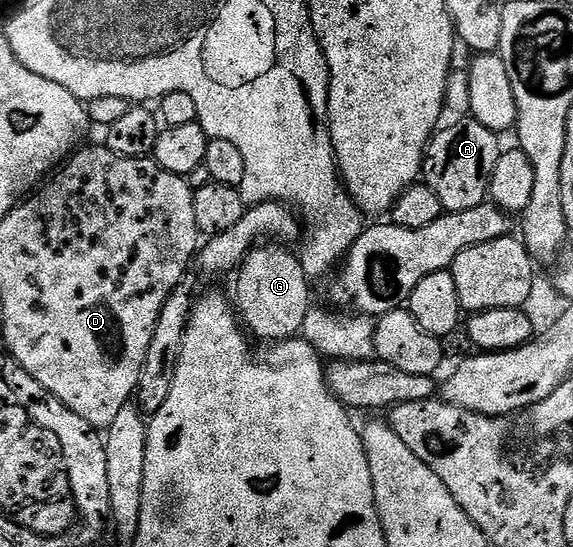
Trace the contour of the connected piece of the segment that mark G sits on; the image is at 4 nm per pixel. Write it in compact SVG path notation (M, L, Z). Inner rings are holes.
M284 245L257 246L248 252L235 276L234 310L243 330L253 340L265 339L268 345L299 336L310 310L309 277L302 269L299 258L293 252L291 255L288 250Z

